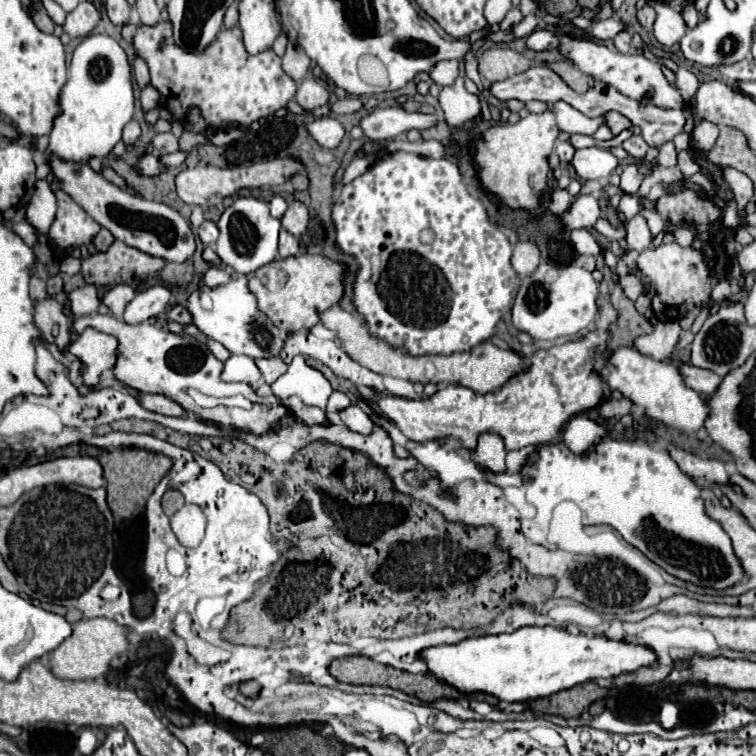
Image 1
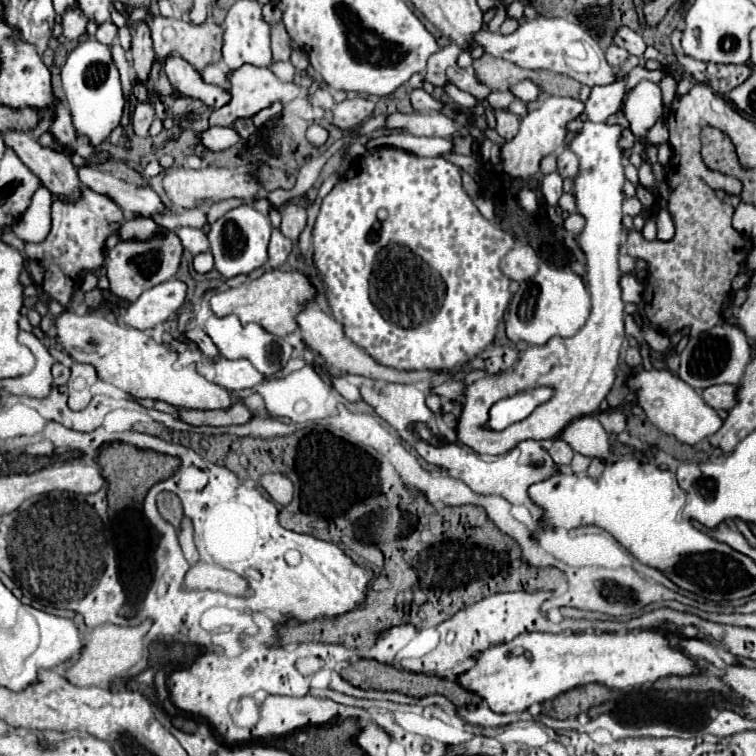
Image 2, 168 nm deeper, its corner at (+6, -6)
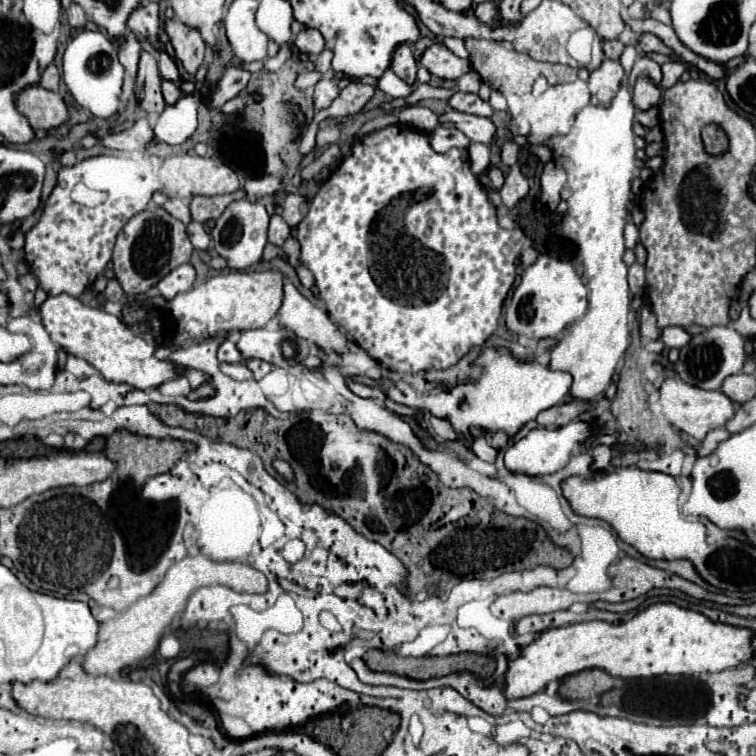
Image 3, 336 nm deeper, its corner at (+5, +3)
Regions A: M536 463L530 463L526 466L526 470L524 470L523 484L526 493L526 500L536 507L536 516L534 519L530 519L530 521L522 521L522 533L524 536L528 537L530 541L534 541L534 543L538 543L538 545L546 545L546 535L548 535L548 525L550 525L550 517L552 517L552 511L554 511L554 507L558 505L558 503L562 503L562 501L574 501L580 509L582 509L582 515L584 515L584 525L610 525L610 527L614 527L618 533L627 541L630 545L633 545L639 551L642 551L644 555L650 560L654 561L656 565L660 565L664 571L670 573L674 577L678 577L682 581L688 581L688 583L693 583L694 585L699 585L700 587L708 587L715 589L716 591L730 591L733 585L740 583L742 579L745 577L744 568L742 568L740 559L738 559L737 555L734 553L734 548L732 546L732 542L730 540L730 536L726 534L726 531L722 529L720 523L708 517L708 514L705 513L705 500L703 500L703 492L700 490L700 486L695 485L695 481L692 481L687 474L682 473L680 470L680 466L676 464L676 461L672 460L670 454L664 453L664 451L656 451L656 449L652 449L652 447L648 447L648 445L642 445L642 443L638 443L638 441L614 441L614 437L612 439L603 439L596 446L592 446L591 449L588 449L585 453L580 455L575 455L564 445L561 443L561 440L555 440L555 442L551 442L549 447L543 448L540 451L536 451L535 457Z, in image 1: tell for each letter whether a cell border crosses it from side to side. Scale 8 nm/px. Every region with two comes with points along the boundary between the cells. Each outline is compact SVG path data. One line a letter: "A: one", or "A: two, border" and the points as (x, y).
A: one

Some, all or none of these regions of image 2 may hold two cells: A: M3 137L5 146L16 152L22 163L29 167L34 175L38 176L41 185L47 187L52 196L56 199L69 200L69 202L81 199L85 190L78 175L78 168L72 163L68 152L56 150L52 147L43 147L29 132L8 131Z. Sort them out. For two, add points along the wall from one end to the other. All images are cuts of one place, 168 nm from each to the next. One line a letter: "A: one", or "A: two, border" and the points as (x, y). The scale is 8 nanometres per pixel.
A: one

